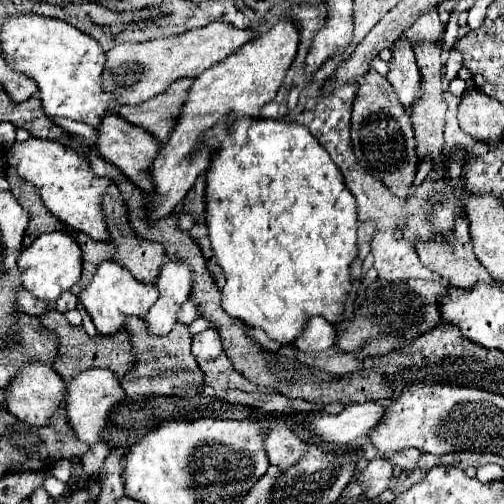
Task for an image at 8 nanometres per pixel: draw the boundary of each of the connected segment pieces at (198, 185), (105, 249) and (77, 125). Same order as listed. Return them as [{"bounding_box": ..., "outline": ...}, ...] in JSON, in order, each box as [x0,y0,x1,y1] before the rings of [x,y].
[{"bounding_box":[182,175,204,217],"outline":[[[200,175],[196,179],[196,183],[192,185],[192,189],[188,191],[188,195],[184,197],[184,207],[182,213],[188,213],[192,217],[200,217],[200,213],[204,211],[204,175]]]},{"bounding_box":[66,229,112,293],"outline":[[[66,229],[66,233],[70,233],[72,239],[82,249],[82,277],[70,289],[72,293],[80,293],[88,285],[88,279],[92,279],[92,271],[96,269],[96,263],[102,263],[104,259],[110,259],[110,255],[112,255],[112,243],[108,243],[108,241],[96,241],[92,237],[84,235],[84,233],[70,231],[70,229]]]},{"bounding_box":[52,117,96,145],"outline":[[[52,117],[52,123],[56,123],[58,127],[62,127],[64,131],[68,133],[76,133],[76,135],[82,135],[90,141],[90,145],[96,143],[96,129],[86,125],[86,123],[80,123],[80,121],[70,121],[70,119],[62,119],[62,117]]]}]

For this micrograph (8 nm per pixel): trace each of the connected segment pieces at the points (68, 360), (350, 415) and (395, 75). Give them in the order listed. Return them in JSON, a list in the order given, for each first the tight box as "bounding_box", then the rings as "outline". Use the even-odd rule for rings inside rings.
[{"bounding_box":[38,309,134,379],"outline":[[[48,309],[46,313],[42,313],[38,317],[38,321],[50,329],[52,333],[56,333],[58,337],[58,355],[54,359],[54,371],[62,377],[62,379],[70,379],[72,375],[76,375],[76,371],[84,371],[88,367],[104,367],[114,371],[116,375],[124,375],[132,369],[134,363],[134,355],[130,349],[130,335],[126,331],[118,331],[112,335],[96,335],[96,337],[88,337],[86,331],[82,327],[72,327],[62,313],[58,313],[56,309]]]},{"bounding_box":[306,401,386,445],"outline":[[[368,401],[368,403],[354,403],[348,405],[338,415],[318,415],[306,427],[322,437],[328,443],[348,445],[358,437],[366,437],[368,431],[376,427],[386,415],[386,405],[382,401]]]},{"bounding_box":[388,43,422,111],"outline":[[[396,43],[392,45],[392,59],[390,59],[390,71],[388,81],[394,87],[400,103],[406,111],[412,111],[414,103],[420,97],[422,89],[422,75],[414,59],[414,51],[410,43]]]}]

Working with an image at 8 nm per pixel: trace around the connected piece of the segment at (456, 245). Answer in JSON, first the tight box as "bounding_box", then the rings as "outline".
{"bounding_box":[416,219,490,289],"outline":[[[458,219],[456,221],[456,233],[454,239],[430,239],[424,243],[416,243],[416,251],[420,261],[432,269],[432,273],[442,279],[442,283],[450,285],[450,287],[460,287],[460,289],[470,289],[476,283],[484,281],[490,283],[490,273],[480,265],[480,261],[476,259],[474,251],[472,251],[472,241],[470,241],[470,231],[468,231],[468,219]]]}

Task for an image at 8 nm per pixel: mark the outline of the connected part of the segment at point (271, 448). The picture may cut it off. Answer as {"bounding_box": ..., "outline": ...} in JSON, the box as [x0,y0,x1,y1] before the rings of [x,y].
{"bounding_box":[264,419,308,469],"outline":[[[268,419],[268,435],[264,437],[264,451],[268,455],[270,465],[276,465],[280,469],[290,467],[292,463],[298,463],[308,451],[306,443],[300,443],[296,435],[292,435],[290,427],[280,421]]]}

